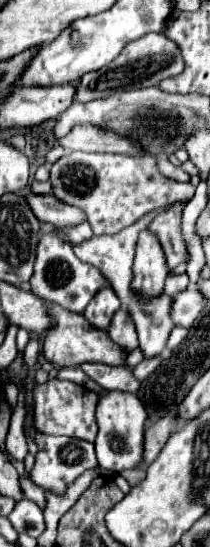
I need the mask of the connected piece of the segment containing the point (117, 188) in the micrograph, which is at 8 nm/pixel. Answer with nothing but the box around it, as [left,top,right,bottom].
[50,151,194,235]

